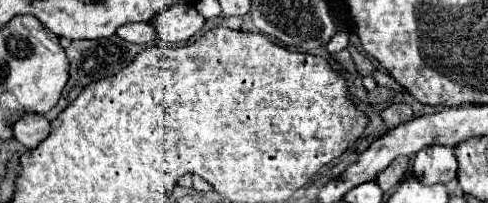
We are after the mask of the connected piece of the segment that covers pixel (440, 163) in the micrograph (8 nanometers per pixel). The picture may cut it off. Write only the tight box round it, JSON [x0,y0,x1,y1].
[414,144,458,184]

